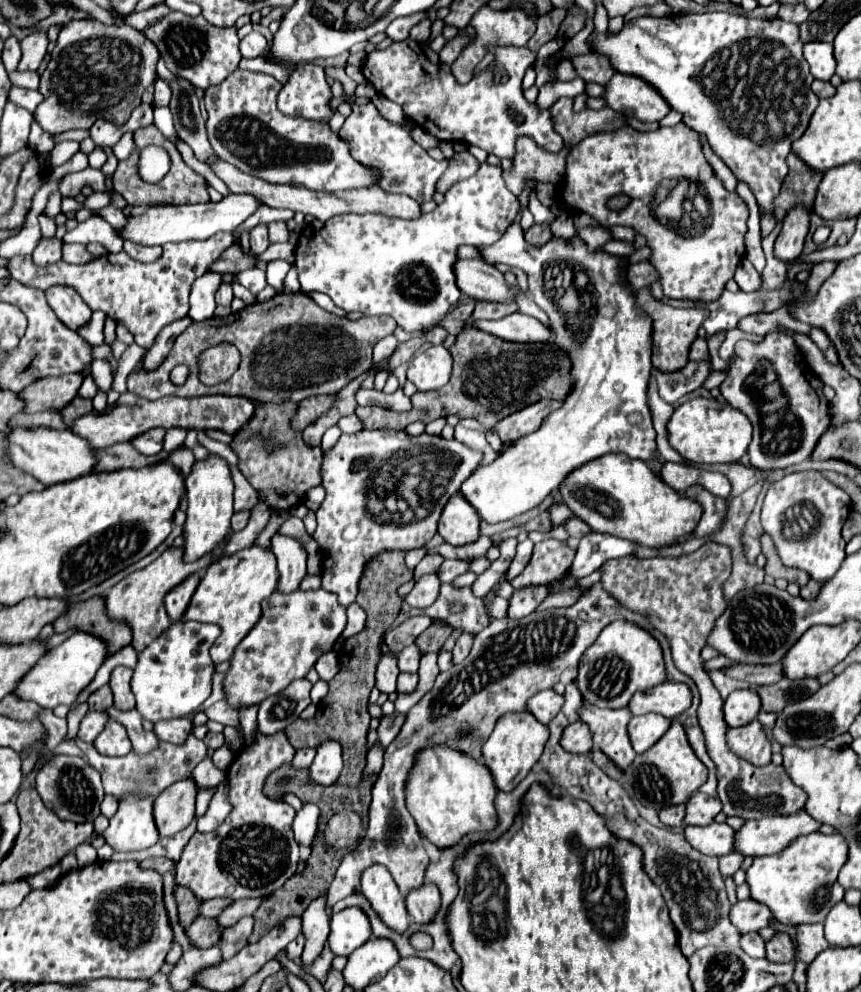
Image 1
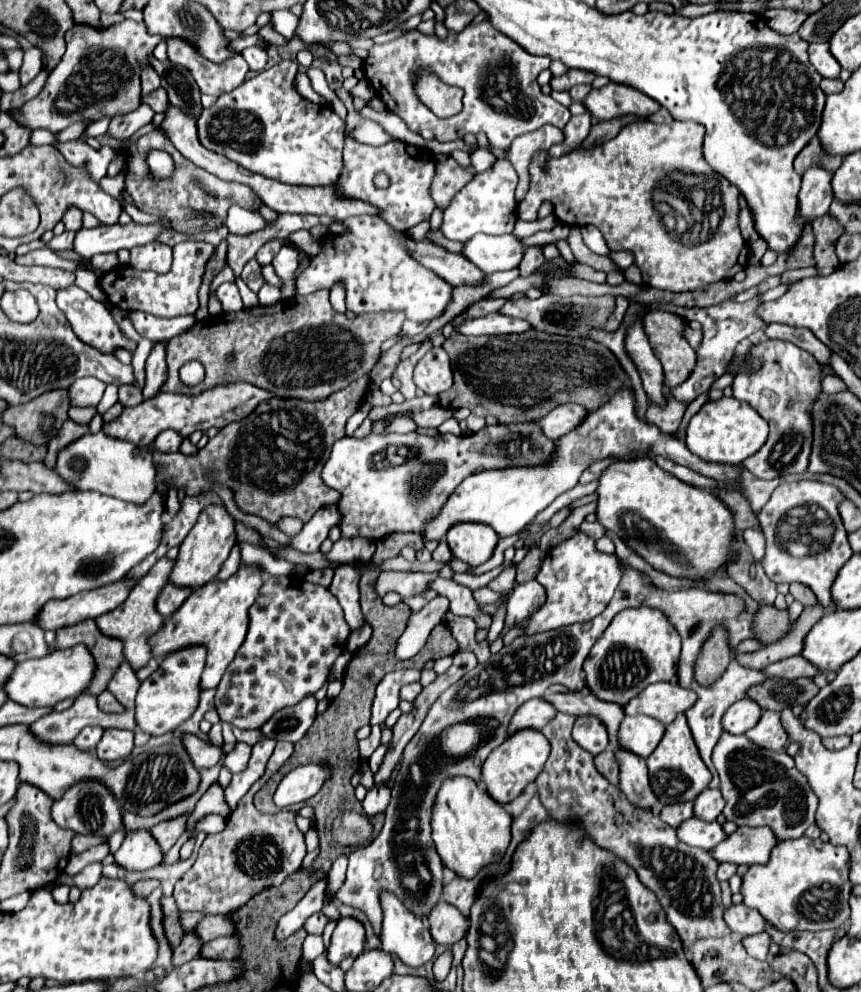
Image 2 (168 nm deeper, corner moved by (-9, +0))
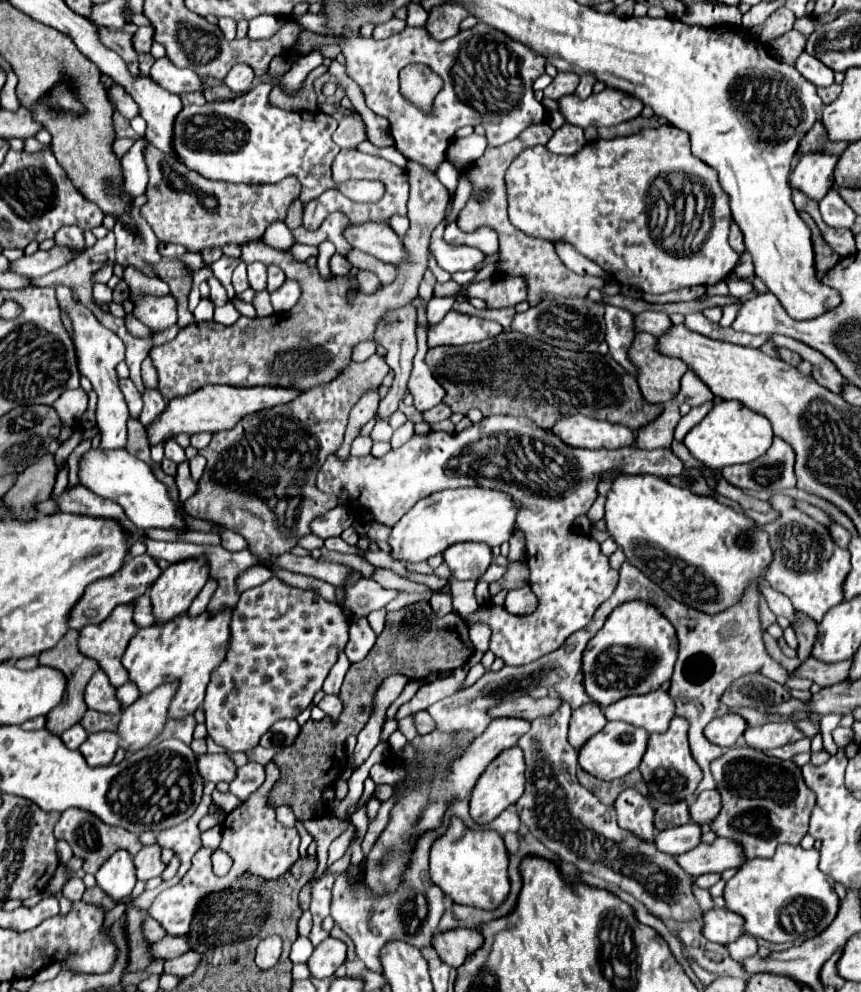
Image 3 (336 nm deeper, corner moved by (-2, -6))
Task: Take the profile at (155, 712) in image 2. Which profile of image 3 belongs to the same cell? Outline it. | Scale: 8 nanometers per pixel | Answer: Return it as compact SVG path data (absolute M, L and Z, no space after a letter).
M162 683L148 695L140 695L132 705L122 711L118 725L120 747L134 753L150 745L168 721L168 703L176 695L176 683Z

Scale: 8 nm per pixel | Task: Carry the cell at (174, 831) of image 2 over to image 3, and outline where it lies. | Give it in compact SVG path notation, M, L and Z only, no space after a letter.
M144 845L140 849L140 853L134 857L134 863L136 863L136 877L138 879L152 879L152 877L158 877L164 873L166 865L162 863L160 859L160 853L162 853L162 847L160 845Z

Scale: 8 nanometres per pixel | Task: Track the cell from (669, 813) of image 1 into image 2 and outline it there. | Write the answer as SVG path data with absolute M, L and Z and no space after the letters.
M673 803L673 805L665 805L659 817L663 823L671 827L679 827L691 815L693 815L693 803Z

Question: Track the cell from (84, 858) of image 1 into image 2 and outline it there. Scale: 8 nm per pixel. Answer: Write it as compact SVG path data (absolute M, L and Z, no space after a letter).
M91 863L91 865L87 865L79 875L75 875L73 877L69 877L68 875L65 875L65 873L61 873L56 884L66 884L70 887L79 887L79 889L83 891L83 889L93 887L93 885L101 879L101 869L103 869L103 867L101 867L101 863Z

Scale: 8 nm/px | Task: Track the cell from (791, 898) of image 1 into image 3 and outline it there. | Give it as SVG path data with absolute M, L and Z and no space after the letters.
M780 845L776 849L776 855L770 859L750 859L746 861L738 873L726 883L724 899L728 903L728 909L744 917L744 931L754 937L762 937L774 943L786 943L786 941L798 941L798 937L812 939L824 931L832 919L836 917L836 911L840 909L840 897L834 891L834 885L830 889L830 881L826 875L818 869L820 853L816 849L802 849L800 845Z

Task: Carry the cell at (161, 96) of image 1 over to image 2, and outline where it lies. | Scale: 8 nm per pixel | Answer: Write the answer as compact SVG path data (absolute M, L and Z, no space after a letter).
M157 89L149 95L141 95L141 103L149 105L155 113L163 113L163 109L167 109L167 93L163 93L163 89Z

